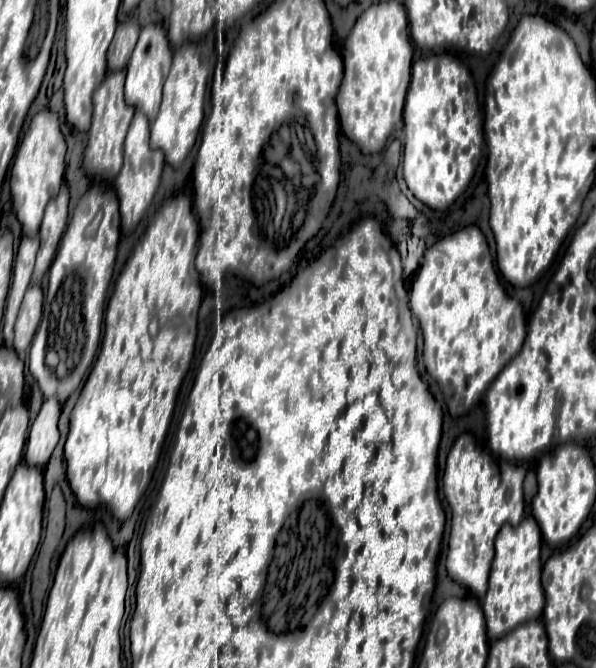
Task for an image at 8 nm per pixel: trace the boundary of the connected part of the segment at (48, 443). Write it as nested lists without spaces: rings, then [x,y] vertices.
[[[50,397],[50,401],[44,399],[28,433],[28,443],[24,453],[28,465],[44,467],[46,461],[50,459],[50,453],[58,443],[58,427],[56,427],[58,417],[60,417],[58,401],[54,401],[54,397]]]

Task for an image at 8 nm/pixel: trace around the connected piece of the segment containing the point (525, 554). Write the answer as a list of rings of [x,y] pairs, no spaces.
[[[524,517],[516,527],[502,525],[494,543],[494,551],[488,593],[482,603],[490,639],[502,637],[528,619],[540,619],[544,609],[544,591],[540,585],[540,527],[534,517]]]

